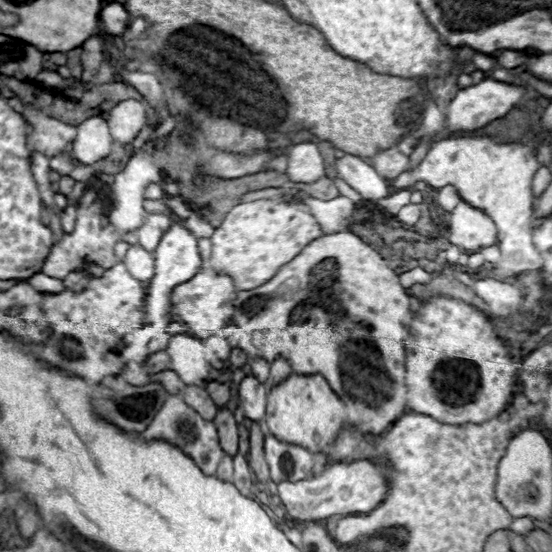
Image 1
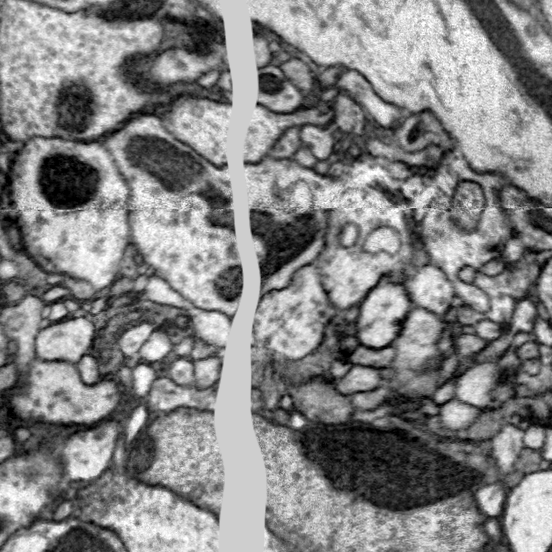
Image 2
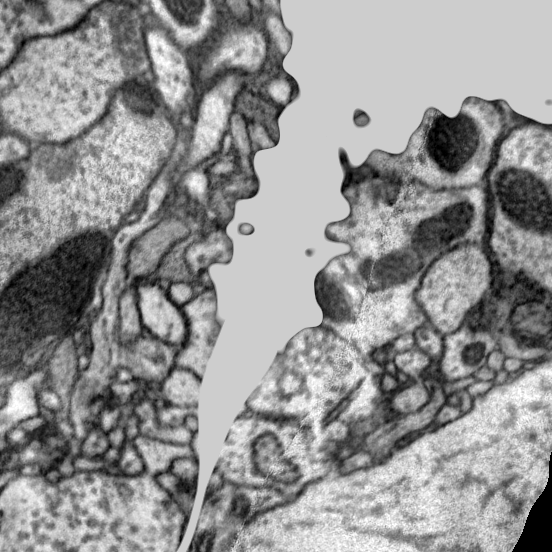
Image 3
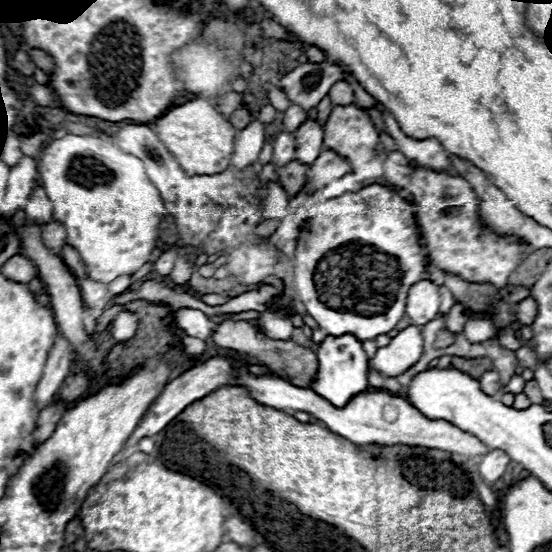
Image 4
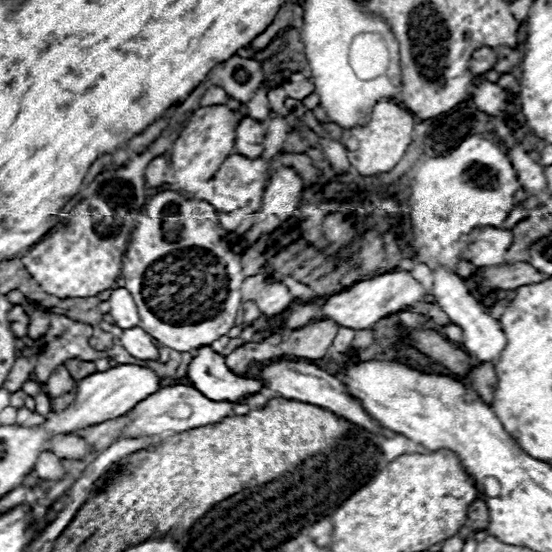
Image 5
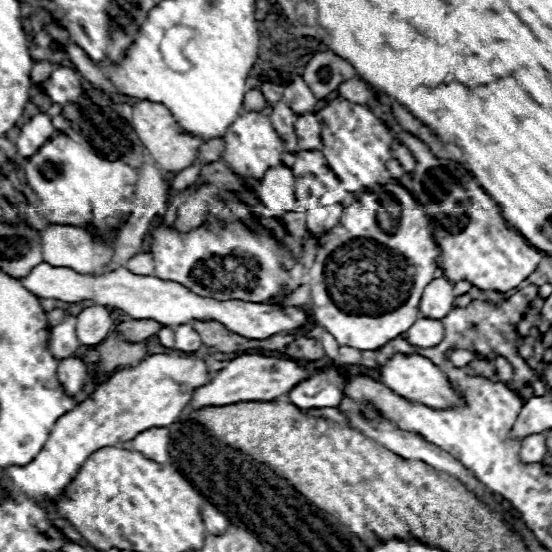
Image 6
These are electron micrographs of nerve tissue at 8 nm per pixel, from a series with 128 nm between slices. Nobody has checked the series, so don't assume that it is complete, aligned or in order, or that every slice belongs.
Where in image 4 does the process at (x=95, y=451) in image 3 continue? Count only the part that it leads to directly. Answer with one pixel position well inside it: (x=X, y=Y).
(x=528, y=359)

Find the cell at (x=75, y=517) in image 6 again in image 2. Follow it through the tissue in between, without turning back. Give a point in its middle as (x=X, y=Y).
(x=183, y=551)

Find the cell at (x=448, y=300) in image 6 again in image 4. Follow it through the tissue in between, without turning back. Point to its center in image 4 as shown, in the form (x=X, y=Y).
(x=423, y=302)

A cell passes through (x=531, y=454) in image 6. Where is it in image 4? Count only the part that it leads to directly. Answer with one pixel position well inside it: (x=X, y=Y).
(x=494, y=464)

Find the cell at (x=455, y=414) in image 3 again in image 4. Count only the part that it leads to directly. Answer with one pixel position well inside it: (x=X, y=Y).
(x=341, y=94)

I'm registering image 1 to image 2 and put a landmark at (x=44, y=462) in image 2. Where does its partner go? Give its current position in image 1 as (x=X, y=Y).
(x=506, y=107)

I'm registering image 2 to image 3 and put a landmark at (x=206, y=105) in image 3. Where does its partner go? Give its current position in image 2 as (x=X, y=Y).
(x=127, y=393)

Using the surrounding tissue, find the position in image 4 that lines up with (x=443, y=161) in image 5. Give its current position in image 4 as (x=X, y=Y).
(x=118, y=159)

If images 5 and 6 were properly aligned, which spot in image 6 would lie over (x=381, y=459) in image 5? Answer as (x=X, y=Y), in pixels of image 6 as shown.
(x=162, y=455)

